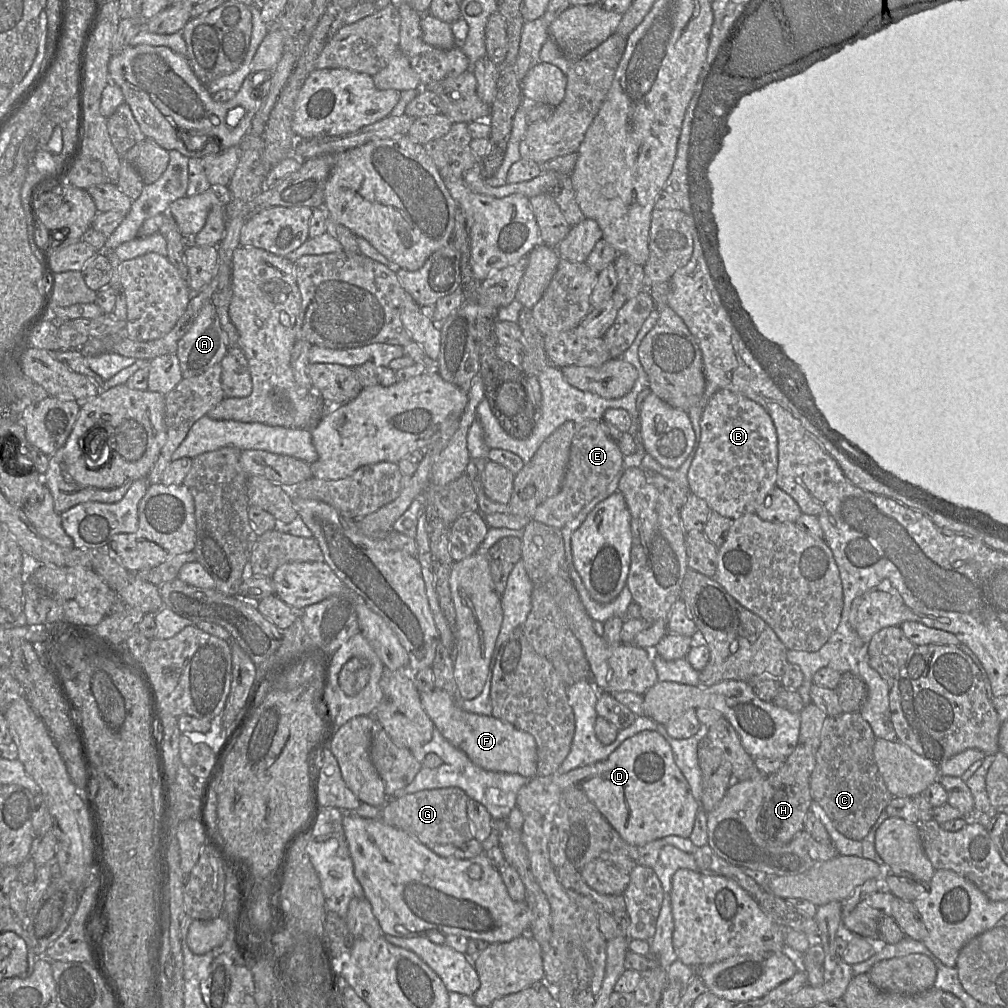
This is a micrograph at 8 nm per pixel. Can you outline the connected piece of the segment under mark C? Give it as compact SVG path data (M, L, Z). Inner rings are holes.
M843 712L838 716L827 716L816 754L816 765L810 777L812 801L824 809L834 827L842 835L852 840L862 841L868 835L871 827L893 798L874 760L875 740L873 730L859 712Z

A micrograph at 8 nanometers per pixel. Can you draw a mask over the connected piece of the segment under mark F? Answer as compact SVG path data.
M435 688L430 692L420 692L420 700L436 729L438 729L444 738L453 746L465 752L470 760L479 767L488 771L519 774L528 779L536 774L536 743L533 736L529 733L521 731L511 723L495 718L492 715L485 716L464 711L456 704L455 697L438 688Z

